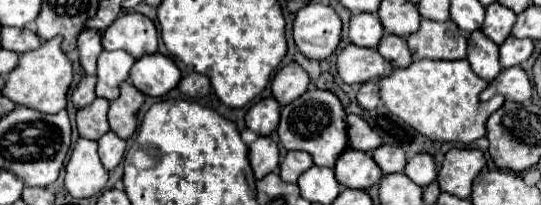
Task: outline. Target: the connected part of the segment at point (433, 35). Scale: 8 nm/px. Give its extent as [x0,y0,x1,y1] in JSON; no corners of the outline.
[408,19,466,59]

